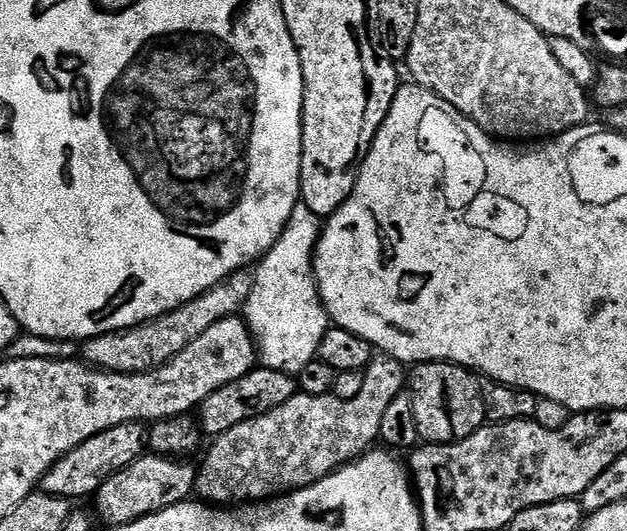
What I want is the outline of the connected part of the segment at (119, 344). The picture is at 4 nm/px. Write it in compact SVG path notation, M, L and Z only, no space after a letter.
M248 271L236 272L235 275L227 277L223 283L216 284L211 290L199 294L199 298L171 310L165 316L148 320L146 324L140 324L134 328L124 328L102 336L92 336L80 345L80 355L84 363L99 368L103 372L119 374L156 372L168 360L187 350L187 346L191 346L191 342L195 342L199 334L211 330L215 322L223 322L223 318L238 315L244 309L247 298L251 294L252 285L253 278Z

